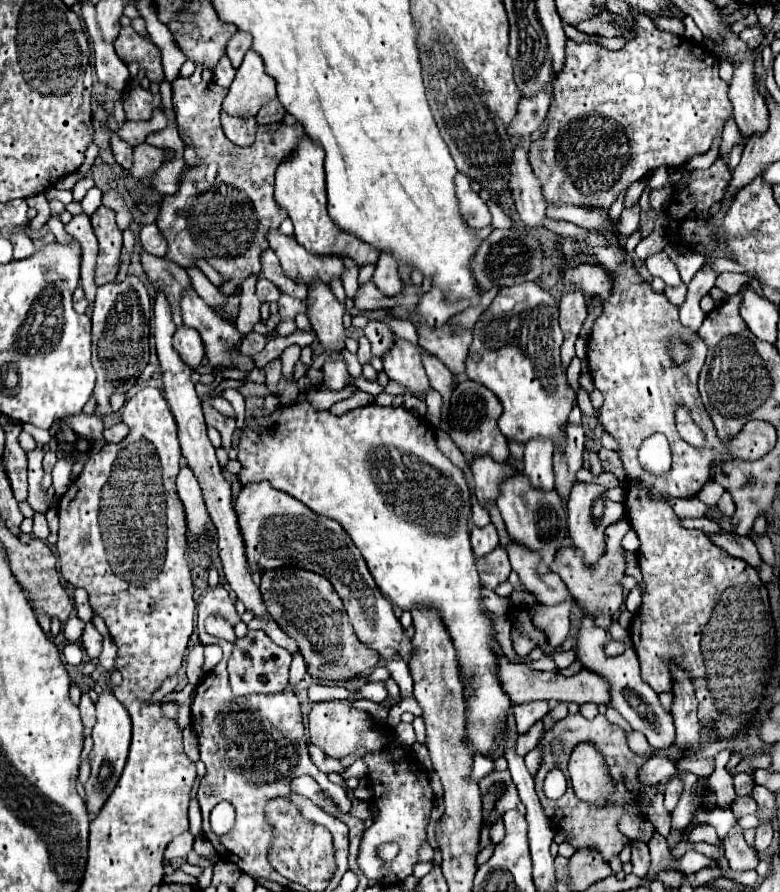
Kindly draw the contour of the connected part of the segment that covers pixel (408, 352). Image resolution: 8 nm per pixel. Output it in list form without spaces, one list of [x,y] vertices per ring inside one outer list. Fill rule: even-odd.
[[[398,338],[390,354],[386,354],[382,360],[384,360],[384,372],[388,374],[388,378],[408,388],[414,396],[426,396],[428,390],[432,388],[420,360],[420,352],[410,342]]]

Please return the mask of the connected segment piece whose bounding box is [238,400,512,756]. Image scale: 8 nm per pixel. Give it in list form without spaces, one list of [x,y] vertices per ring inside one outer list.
[[[304,400],[250,420],[238,446],[238,460],[242,462],[242,472],[238,474],[240,484],[266,478],[274,488],[286,490],[316,514],[340,522],[366,558],[368,570],[380,592],[402,612],[418,608],[440,614],[456,648],[458,670],[464,684],[466,746],[472,748],[474,756],[490,756],[498,738],[506,730],[506,716],[512,702],[498,680],[494,622],[484,612],[482,584],[470,546],[470,488],[462,470],[436,448],[434,430],[402,406],[382,408],[368,404],[342,416],[334,416],[328,410],[314,410],[308,400]]]

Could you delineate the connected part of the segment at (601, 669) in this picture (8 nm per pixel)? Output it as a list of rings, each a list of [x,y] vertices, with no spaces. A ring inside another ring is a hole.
[[[590,616],[582,618],[580,628],[578,628],[578,636],[576,636],[576,644],[574,644],[576,660],[582,662],[582,668],[602,676],[608,682],[608,686],[610,686],[610,706],[616,708],[634,730],[642,732],[648,738],[650,746],[654,746],[654,748],[672,746],[672,742],[676,738],[672,716],[660,706],[658,694],[646,682],[642,682],[636,652],[632,648],[628,648],[626,658],[608,658],[604,654],[604,644],[606,644],[606,630],[596,626],[596,622]]]

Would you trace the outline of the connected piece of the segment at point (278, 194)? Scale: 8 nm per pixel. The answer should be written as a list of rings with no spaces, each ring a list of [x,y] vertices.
[[[304,138],[298,146],[298,150],[278,166],[278,186],[274,192],[274,200],[282,210],[288,212],[292,224],[294,224],[294,236],[300,246],[304,246],[308,252],[322,254],[322,242],[324,242],[324,254],[334,254],[340,258],[350,258],[358,266],[376,264],[378,252],[364,244],[356,237],[336,228],[326,212],[326,186],[324,186],[324,150],[316,146],[310,138]]]

